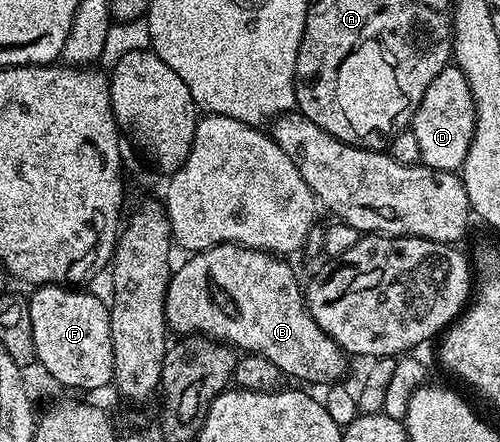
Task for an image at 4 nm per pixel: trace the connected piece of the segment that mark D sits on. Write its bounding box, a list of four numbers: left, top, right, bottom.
[412,67,474,170]

